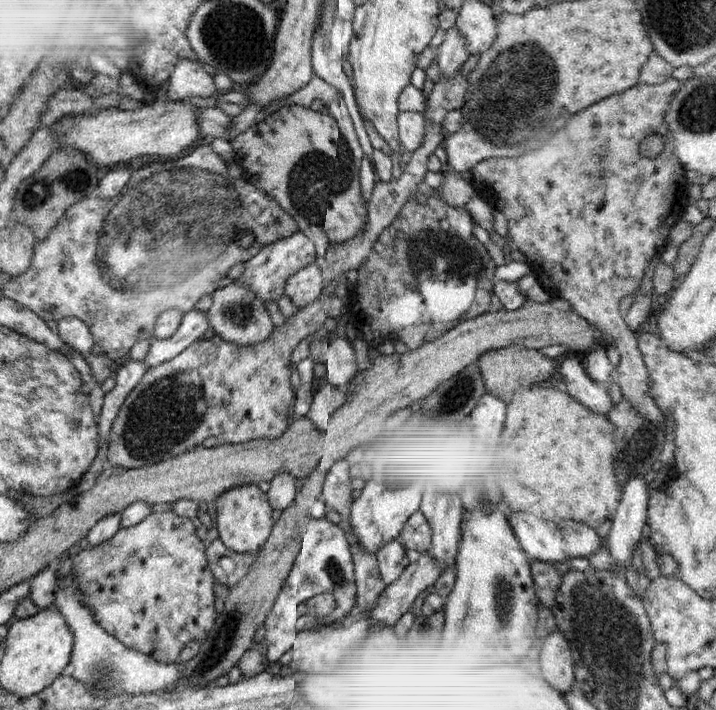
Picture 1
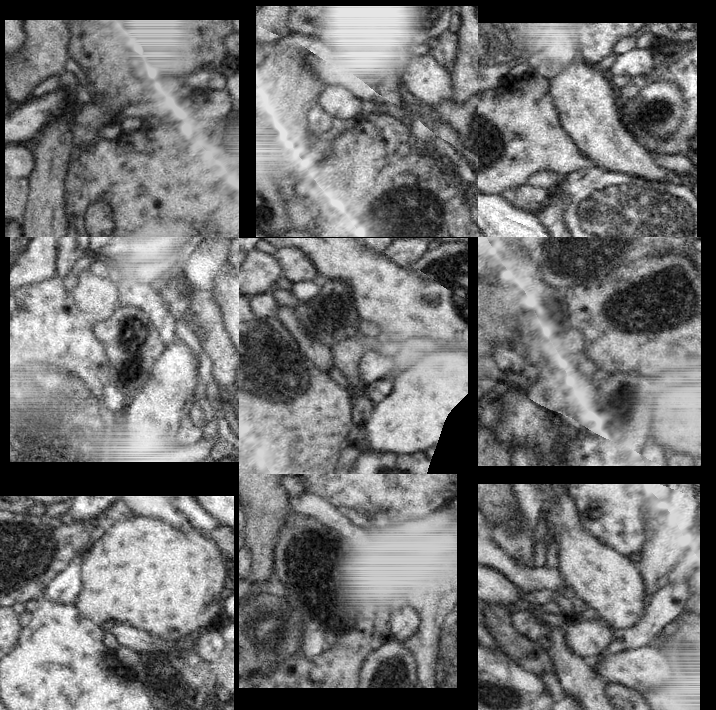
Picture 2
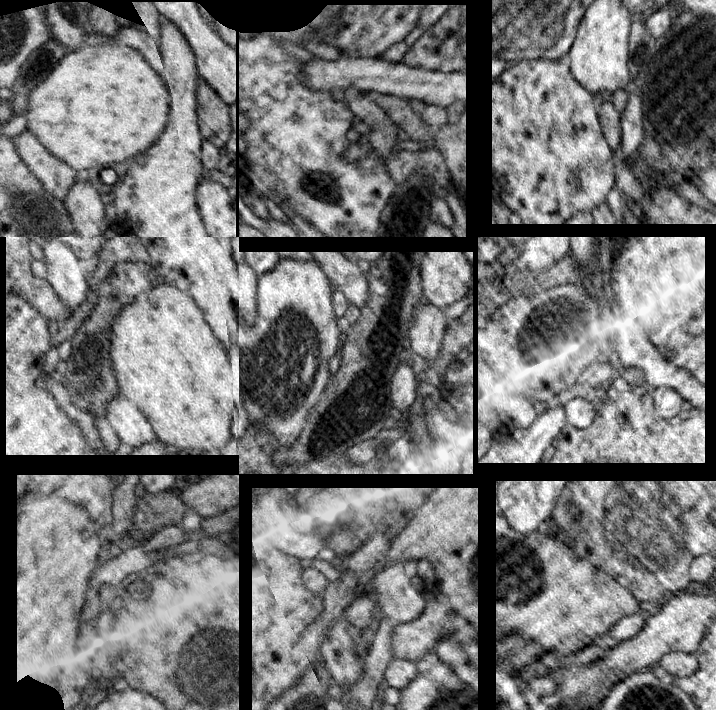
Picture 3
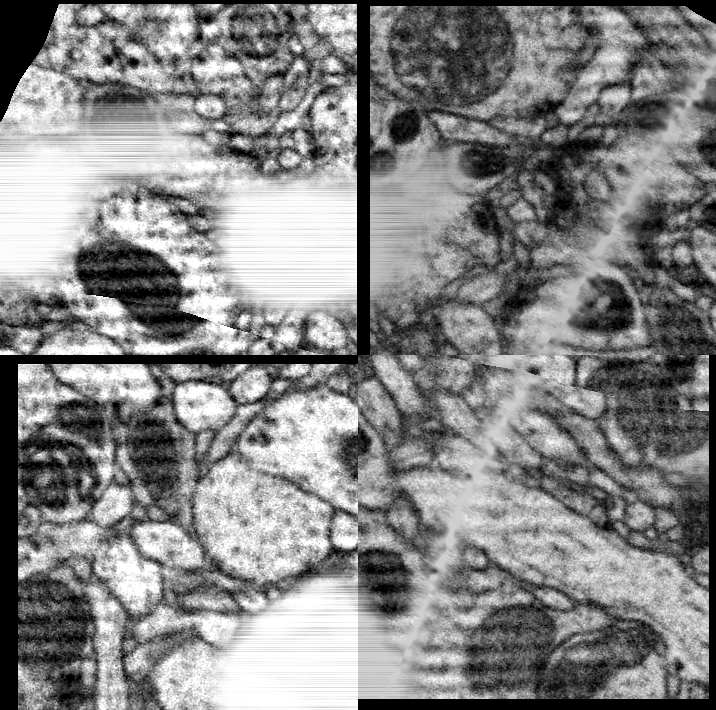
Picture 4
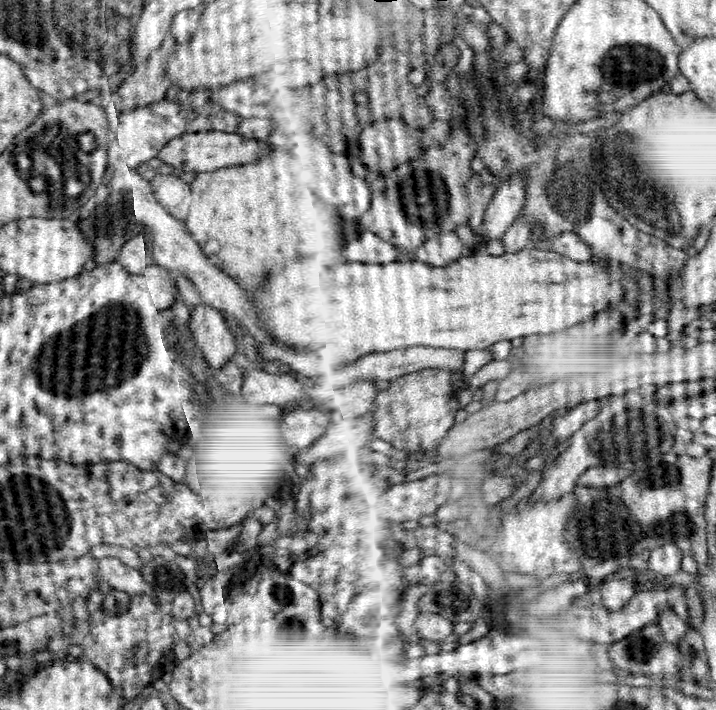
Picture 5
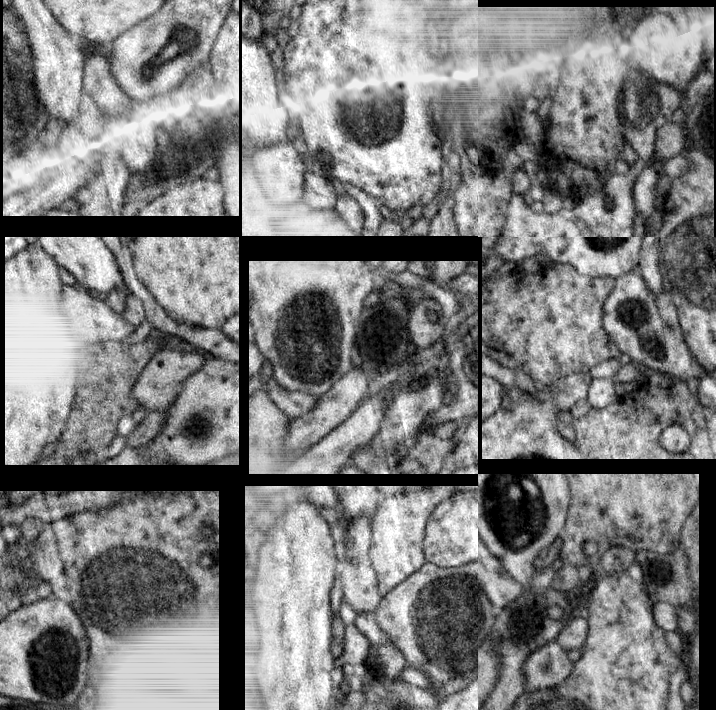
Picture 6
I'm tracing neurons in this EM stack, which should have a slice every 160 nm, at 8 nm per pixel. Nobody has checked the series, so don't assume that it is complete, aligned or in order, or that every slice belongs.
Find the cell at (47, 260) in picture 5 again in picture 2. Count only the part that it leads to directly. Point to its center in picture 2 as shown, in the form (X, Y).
(641, 669)

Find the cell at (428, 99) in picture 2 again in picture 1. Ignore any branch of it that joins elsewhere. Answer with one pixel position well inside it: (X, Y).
(306, 286)

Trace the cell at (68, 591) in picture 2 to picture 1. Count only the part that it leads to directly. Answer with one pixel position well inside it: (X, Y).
(540, 540)

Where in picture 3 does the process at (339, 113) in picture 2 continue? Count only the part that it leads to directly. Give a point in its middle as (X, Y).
(403, 390)

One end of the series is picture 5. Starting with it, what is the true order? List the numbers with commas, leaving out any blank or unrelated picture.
5, 4, 6, 3, 1, 2

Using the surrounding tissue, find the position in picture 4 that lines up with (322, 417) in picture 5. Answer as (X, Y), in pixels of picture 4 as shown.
(327, 346)

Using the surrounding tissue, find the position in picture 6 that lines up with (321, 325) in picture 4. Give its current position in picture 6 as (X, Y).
(427, 313)

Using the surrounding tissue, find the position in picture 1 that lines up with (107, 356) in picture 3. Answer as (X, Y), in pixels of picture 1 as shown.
(602, 473)

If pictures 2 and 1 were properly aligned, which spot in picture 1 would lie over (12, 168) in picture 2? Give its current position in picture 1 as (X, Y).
(610, 361)

